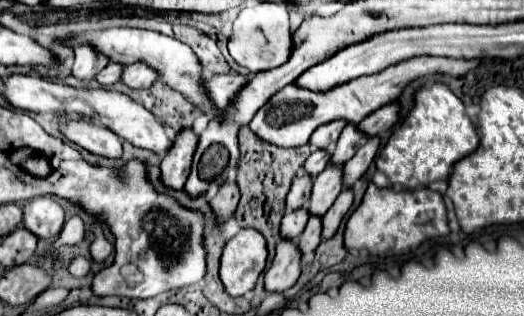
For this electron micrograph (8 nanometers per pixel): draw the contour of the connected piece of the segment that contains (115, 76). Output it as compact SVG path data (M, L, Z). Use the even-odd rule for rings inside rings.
M110 62L100 74L96 74L96 82L98 84L102 84L102 86L112 86L112 84L116 84L118 80L120 80L120 74L122 74L122 64L114 64L114 62Z

